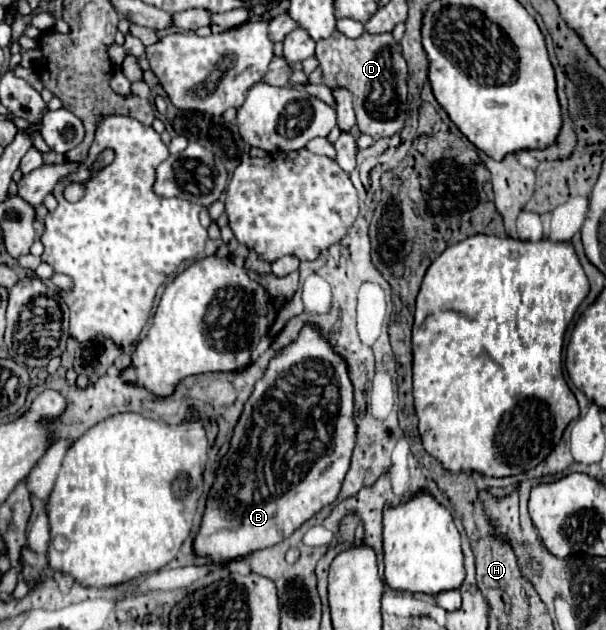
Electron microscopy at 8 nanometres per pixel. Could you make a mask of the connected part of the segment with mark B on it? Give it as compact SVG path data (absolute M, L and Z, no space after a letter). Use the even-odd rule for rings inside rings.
M304 324L304 328L300 330L298 338L292 340L288 346L284 346L280 350L280 356L274 356L268 364L268 368L264 370L264 376L256 382L250 398L244 404L244 412L238 418L238 424L234 428L232 440L230 440L230 448L226 452L226 458L220 462L218 468L218 478L214 482L214 486L208 492L208 500L206 500L206 508L204 508L204 516L200 522L200 530L194 538L194 554L212 560L212 564L228 564L232 560L238 560L240 556L248 556L248 552L256 552L268 546L274 546L282 540L286 540L296 528L300 528L304 522L308 522L314 514L318 514L324 506L332 504L342 488L344 476L350 468L350 458L352 458L352 450L356 446L356 424L354 424L354 388L348 376L348 364L346 360L332 348L330 340L326 340L320 332L320 326L316 324Z

